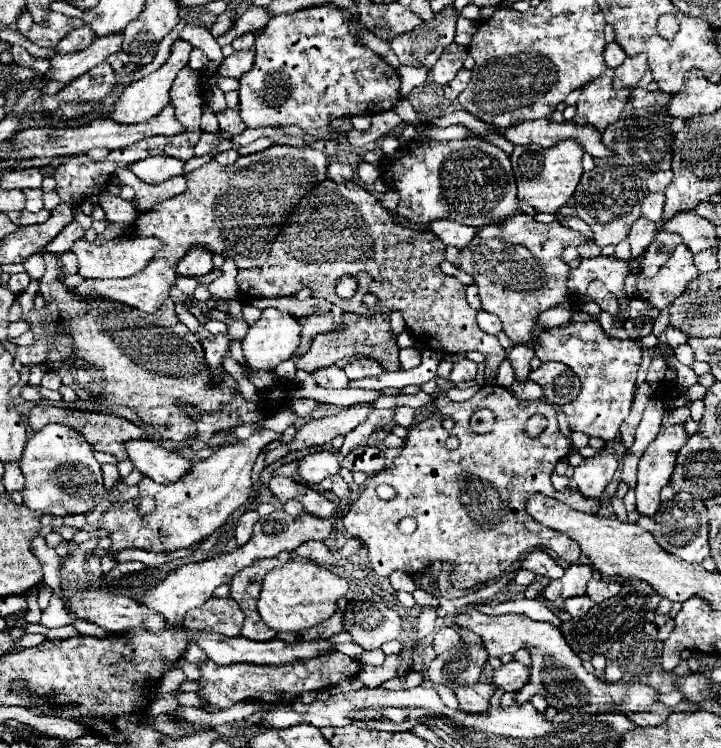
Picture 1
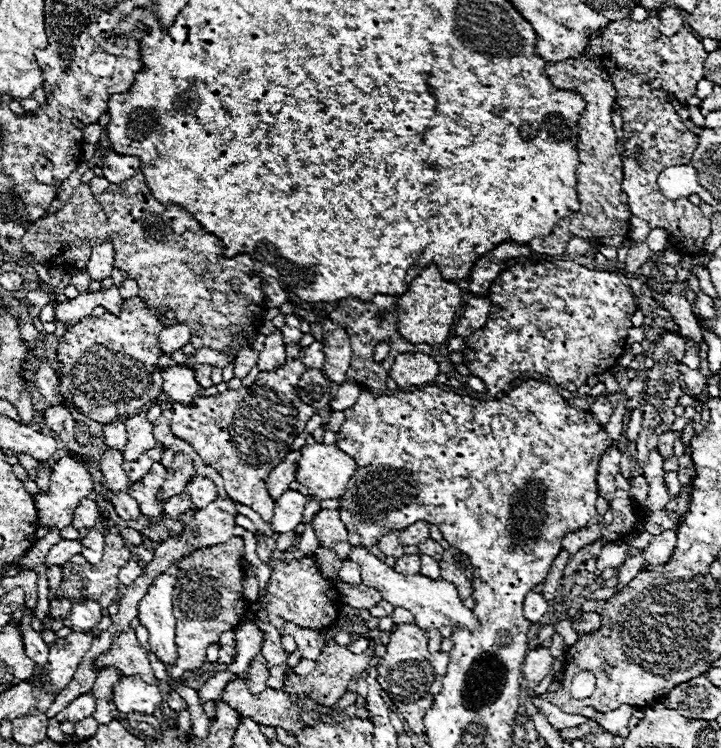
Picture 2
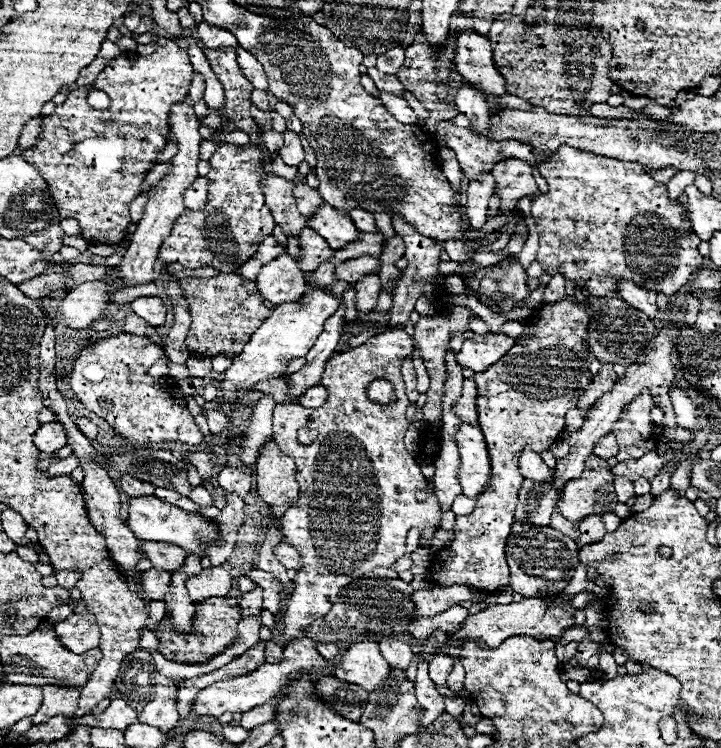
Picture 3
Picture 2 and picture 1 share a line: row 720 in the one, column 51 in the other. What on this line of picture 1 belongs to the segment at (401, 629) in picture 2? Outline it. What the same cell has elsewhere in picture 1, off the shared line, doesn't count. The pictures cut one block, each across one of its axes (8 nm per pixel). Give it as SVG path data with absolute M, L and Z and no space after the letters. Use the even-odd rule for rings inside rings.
M36 404L30 412L30 418L28 418L28 424L32 426L32 430L40 430L44 424L50 424L50 422L56 422L56 424L66 424L70 428L74 428L78 434L82 434L86 438L86 442L90 442L90 446L94 450L100 450L100 452L108 452L112 454L116 460L126 460L128 454L124 450L124 442L128 438L146 438L144 430L138 428L136 424L124 420L124 418L118 418L118 416L112 416L112 414L102 414L102 412L82 412L82 410L70 410L70 408L60 408L60 406L50 406L50 404Z

